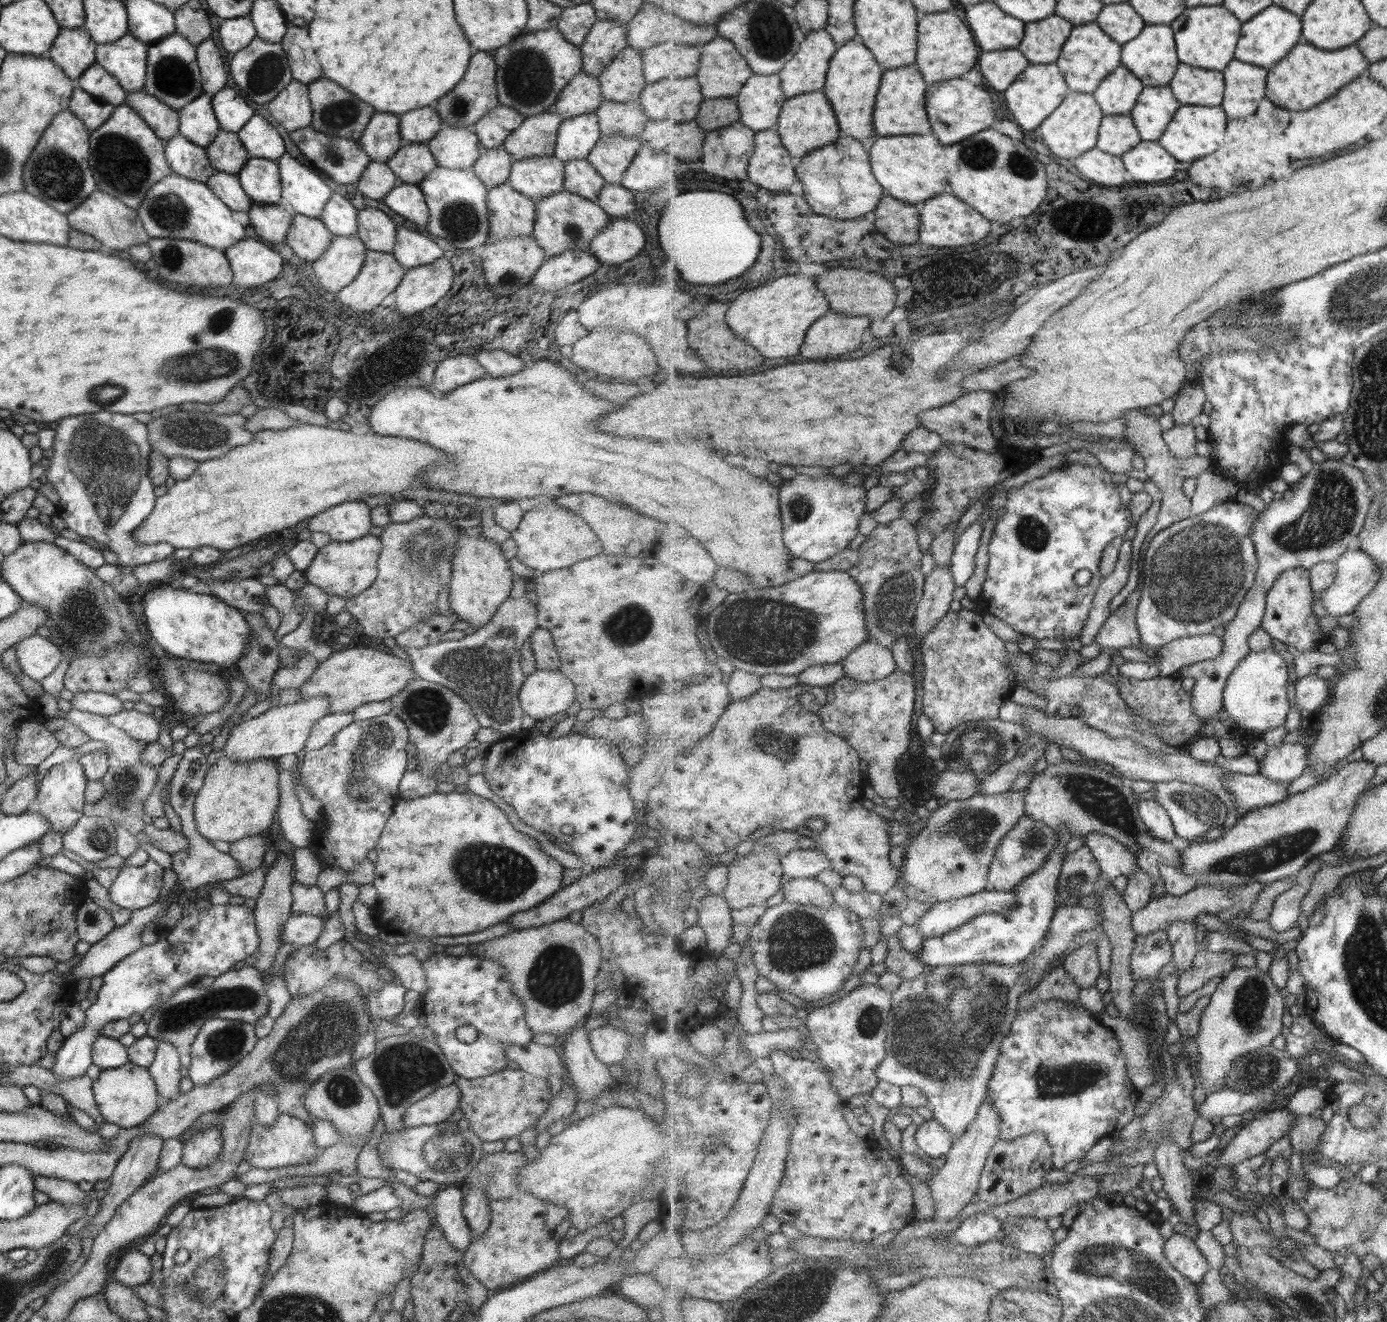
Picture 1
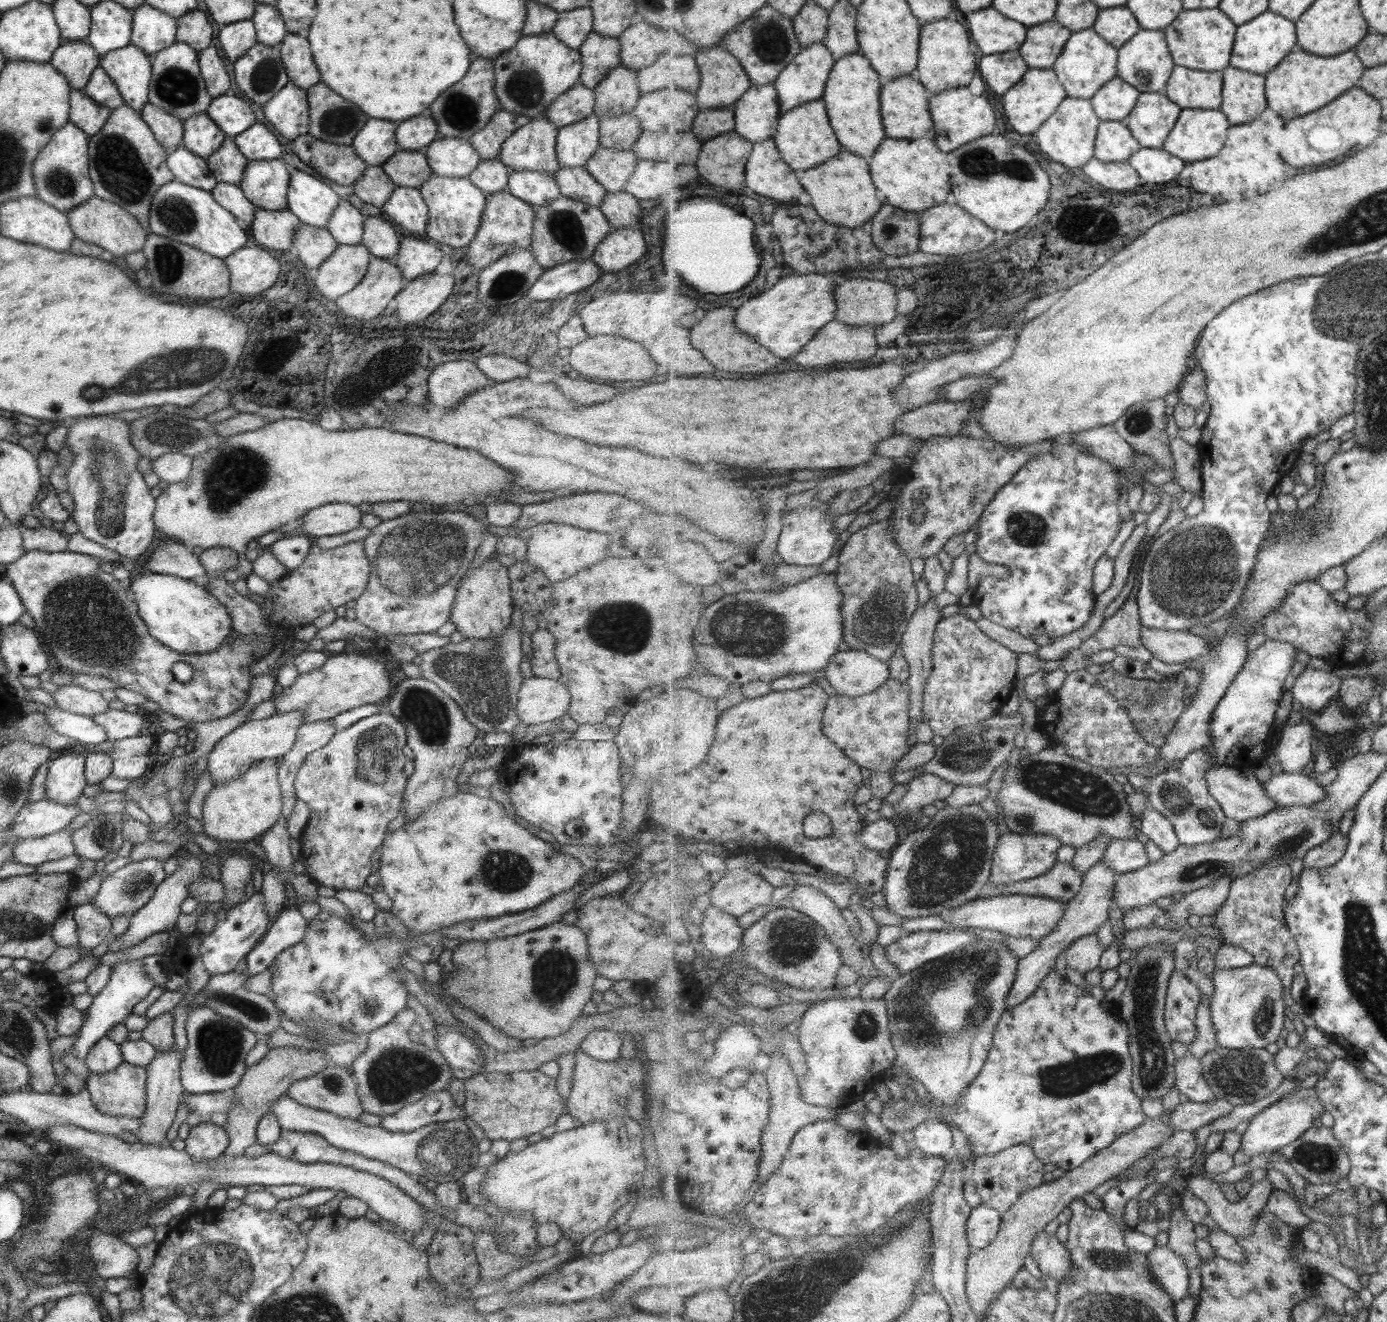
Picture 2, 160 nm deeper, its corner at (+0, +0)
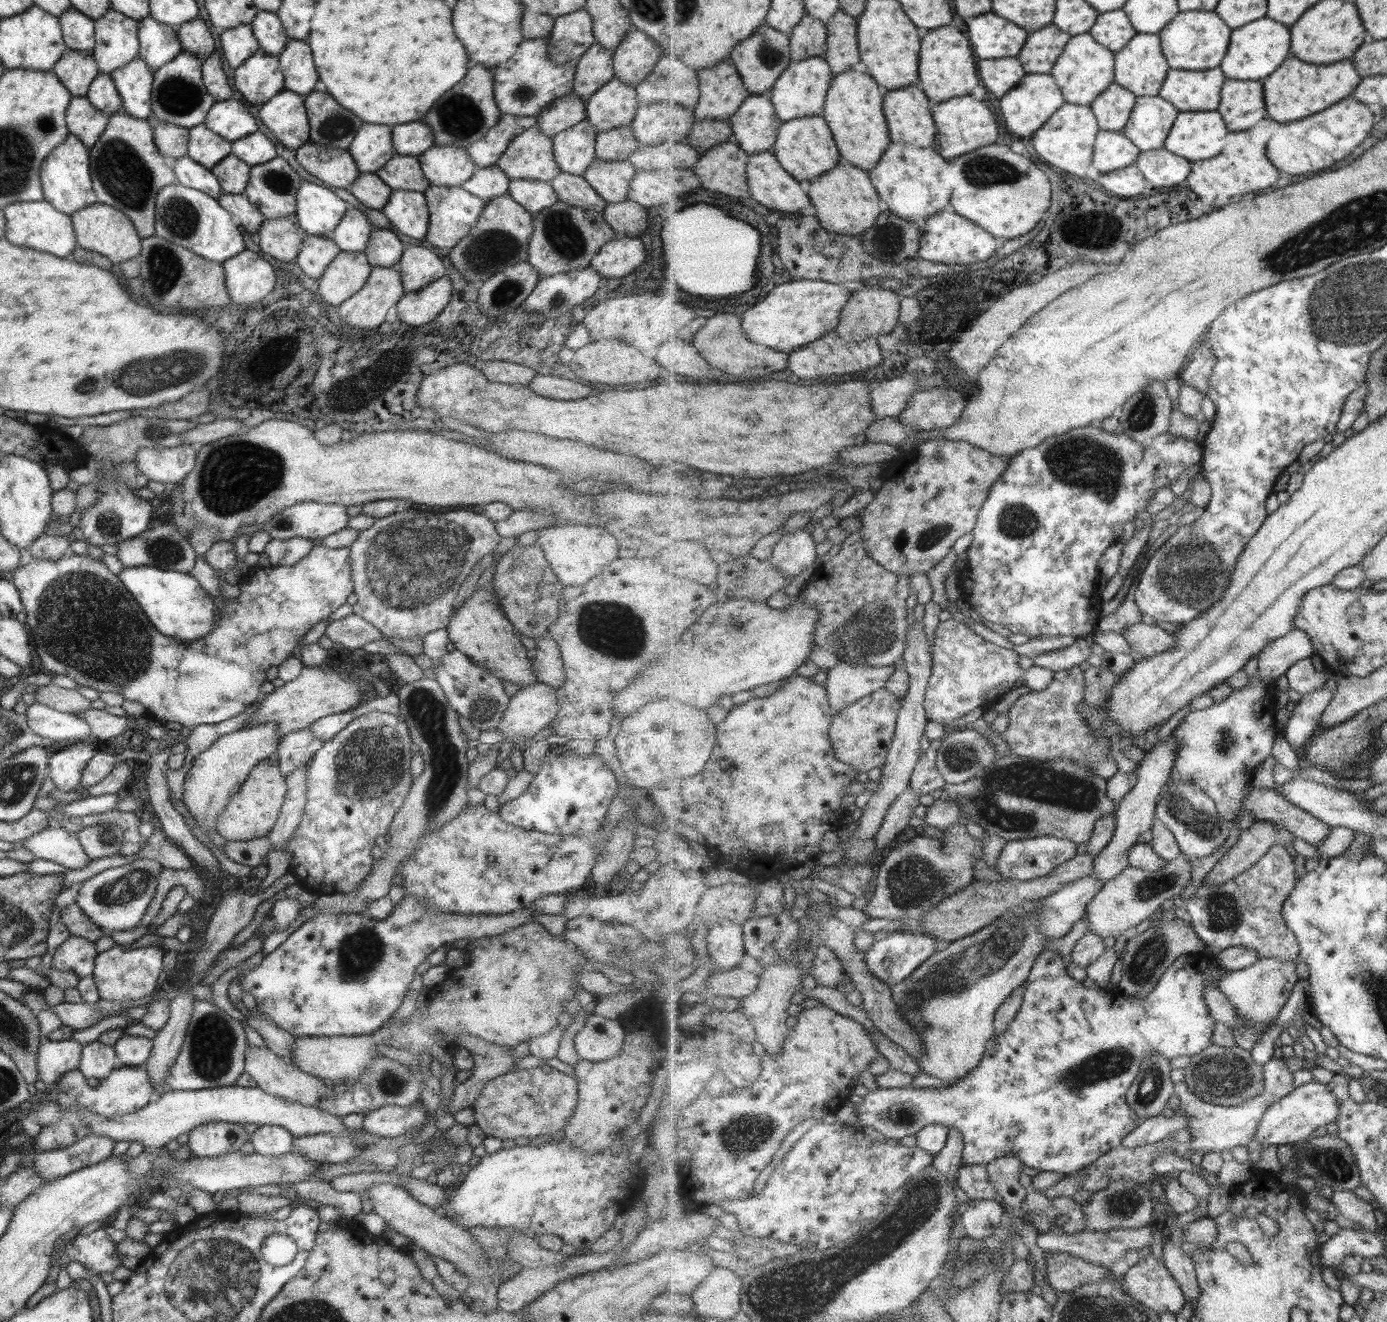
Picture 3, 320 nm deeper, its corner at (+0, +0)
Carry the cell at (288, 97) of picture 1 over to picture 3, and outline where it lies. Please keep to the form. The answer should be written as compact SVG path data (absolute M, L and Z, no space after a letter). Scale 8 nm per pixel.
M282 91L265 101L258 110L261 124L290 150L295 150L309 141L310 126L304 97Z

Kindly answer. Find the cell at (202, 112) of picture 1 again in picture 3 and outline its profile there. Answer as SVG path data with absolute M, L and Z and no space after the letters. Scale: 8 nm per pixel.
M204 123L188 129L187 156L203 168L213 168L231 150L231 143L211 132Z

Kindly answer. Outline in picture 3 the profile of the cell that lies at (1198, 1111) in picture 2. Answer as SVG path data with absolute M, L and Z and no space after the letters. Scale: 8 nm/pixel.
M1180 1109L1175 1111L1172 1117L1167 1118L1163 1115L1150 1117L1129 1133L1122 1145L1137 1147L1157 1143L1181 1128L1188 1128L1188 1114L1180 1112Z

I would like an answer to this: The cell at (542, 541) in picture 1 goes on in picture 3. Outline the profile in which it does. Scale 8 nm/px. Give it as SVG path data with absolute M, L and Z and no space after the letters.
M559 524L540 529L535 545L541 547L557 581L564 588L579 587L587 583L618 558L617 541L603 528L603 526Z

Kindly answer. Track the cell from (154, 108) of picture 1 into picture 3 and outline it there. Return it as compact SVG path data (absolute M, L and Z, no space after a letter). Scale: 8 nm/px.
M157 122L153 127L153 138L157 150L163 157L181 158L187 154L188 129L169 124L168 122Z

